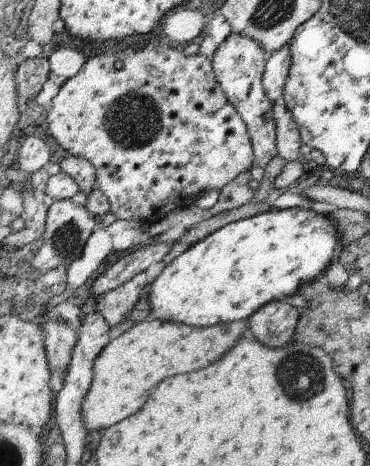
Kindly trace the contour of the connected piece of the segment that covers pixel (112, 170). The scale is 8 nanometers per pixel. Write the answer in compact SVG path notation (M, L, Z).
M160 39L142 49L132 47L114 55L105 54L90 58L84 65L84 69L62 86L61 92L53 101L53 108L48 116L51 134L71 155L89 159L94 163L97 167L98 189L104 191L111 199L113 212L119 219L142 220L152 225L157 224L170 212L176 210L178 205L184 205L184 201L189 201L192 204L196 193L214 188L222 189L240 173L248 172L254 165L254 146L251 144L250 134L247 132L247 124L239 116L235 106L228 101L227 95L216 81L211 62L200 53L186 57L182 50L183 47L172 45L165 39Z

